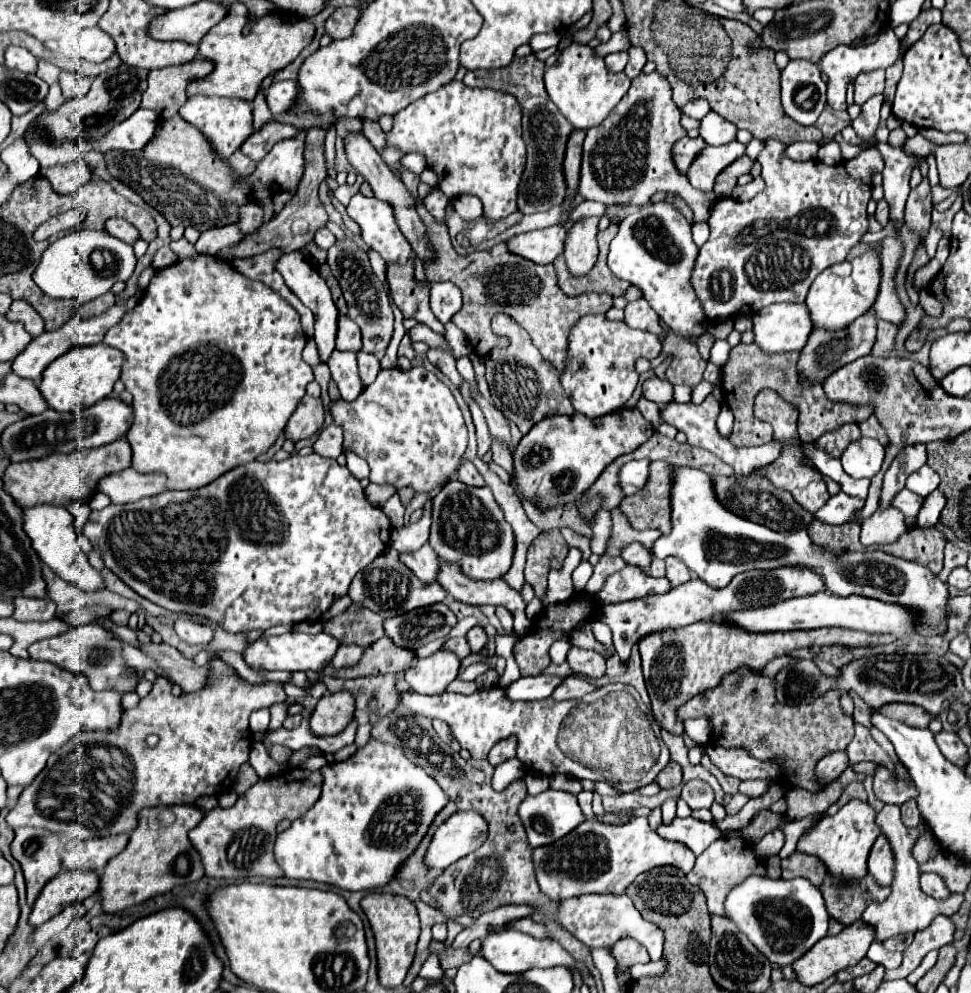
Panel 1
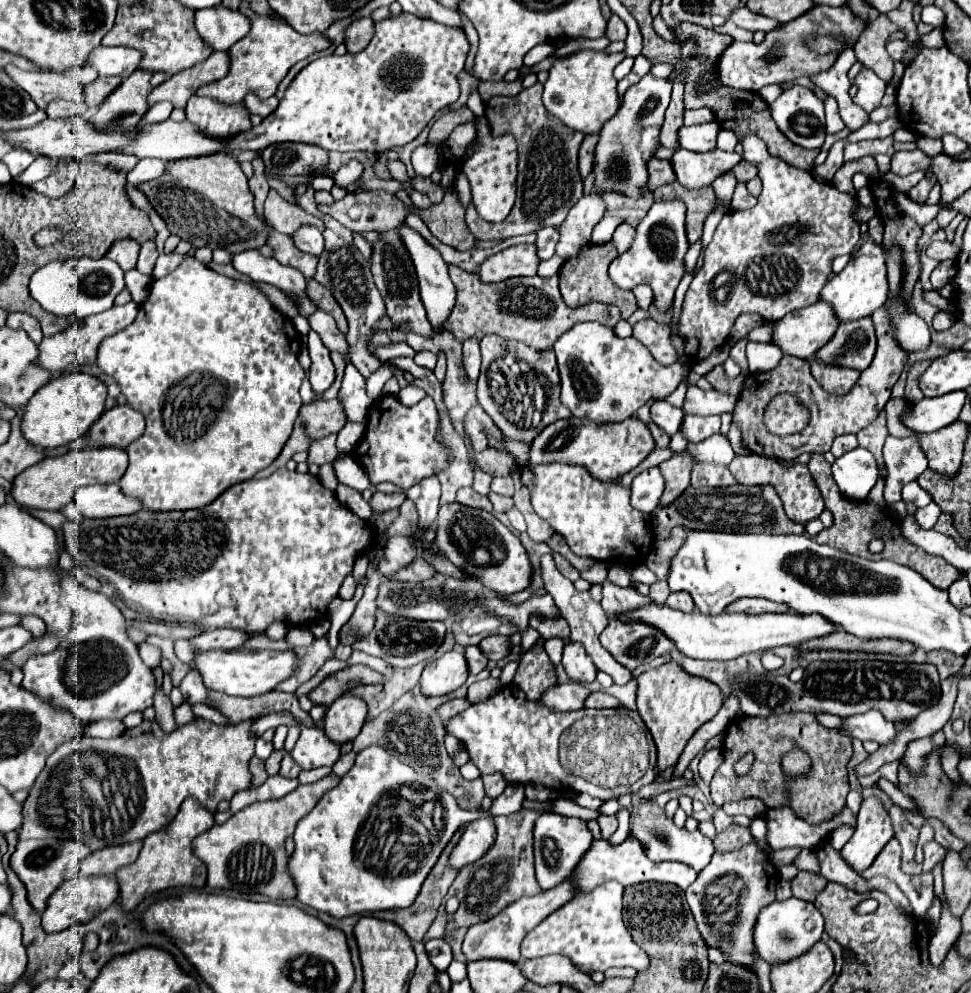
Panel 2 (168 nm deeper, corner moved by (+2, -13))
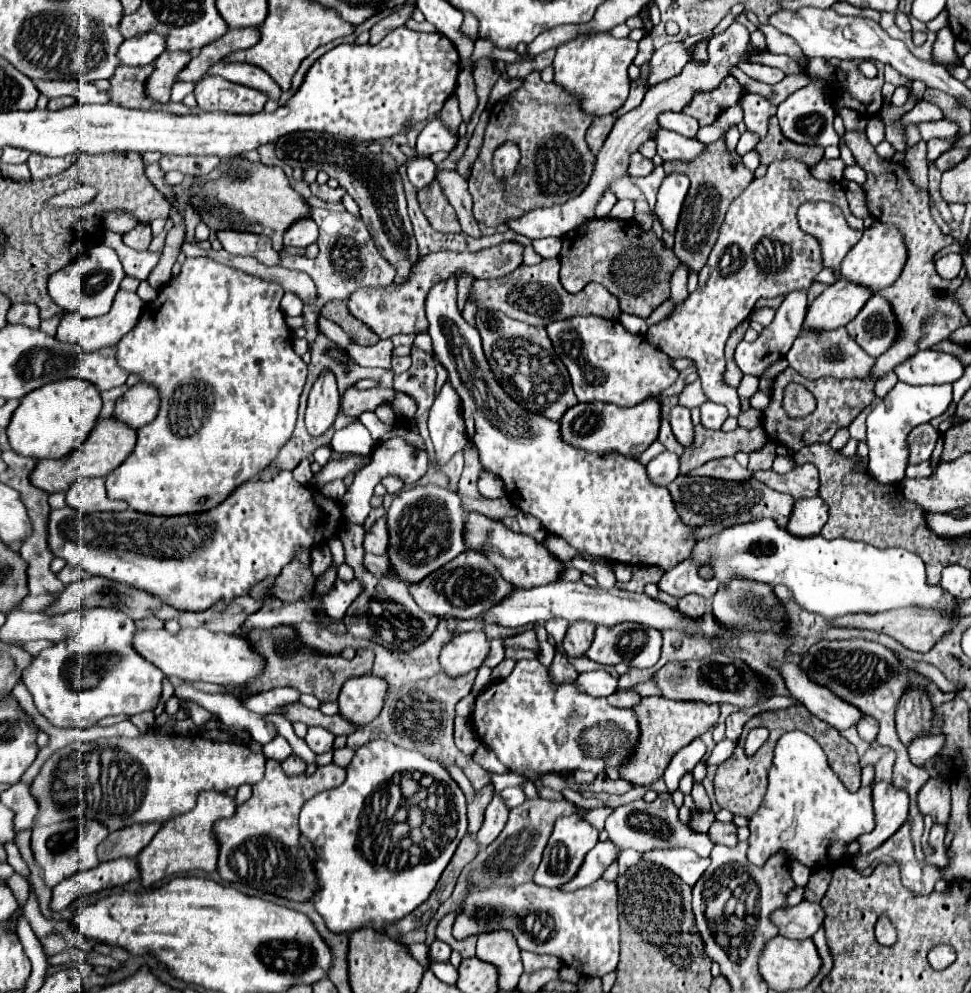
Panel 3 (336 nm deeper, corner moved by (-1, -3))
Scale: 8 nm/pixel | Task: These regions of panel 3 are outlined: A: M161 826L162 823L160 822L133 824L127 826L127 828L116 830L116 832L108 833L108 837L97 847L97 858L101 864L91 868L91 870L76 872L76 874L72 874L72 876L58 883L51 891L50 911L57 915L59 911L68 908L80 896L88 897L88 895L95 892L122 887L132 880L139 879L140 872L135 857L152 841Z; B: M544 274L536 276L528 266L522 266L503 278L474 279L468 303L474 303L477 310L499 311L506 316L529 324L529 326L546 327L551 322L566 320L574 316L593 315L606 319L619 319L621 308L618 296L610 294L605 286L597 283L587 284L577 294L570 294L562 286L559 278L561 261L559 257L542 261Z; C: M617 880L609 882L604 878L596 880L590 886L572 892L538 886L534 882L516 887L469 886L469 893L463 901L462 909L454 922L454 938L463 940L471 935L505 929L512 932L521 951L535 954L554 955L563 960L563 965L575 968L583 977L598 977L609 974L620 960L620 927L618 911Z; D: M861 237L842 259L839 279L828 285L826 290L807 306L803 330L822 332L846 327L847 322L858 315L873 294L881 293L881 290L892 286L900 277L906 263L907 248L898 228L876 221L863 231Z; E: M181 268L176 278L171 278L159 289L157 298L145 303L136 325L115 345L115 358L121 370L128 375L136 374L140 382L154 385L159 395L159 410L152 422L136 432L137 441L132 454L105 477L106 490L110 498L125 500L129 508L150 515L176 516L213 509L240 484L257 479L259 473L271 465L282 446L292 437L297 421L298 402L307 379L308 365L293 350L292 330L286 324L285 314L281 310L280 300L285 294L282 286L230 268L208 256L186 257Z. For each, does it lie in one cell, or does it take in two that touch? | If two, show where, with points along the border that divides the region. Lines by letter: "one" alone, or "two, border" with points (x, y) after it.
A: two, border (134, 859), (118, 857), (101, 863)
B: one
C: one
D: two, border (839, 278), (849, 280), (873, 293)
E: one

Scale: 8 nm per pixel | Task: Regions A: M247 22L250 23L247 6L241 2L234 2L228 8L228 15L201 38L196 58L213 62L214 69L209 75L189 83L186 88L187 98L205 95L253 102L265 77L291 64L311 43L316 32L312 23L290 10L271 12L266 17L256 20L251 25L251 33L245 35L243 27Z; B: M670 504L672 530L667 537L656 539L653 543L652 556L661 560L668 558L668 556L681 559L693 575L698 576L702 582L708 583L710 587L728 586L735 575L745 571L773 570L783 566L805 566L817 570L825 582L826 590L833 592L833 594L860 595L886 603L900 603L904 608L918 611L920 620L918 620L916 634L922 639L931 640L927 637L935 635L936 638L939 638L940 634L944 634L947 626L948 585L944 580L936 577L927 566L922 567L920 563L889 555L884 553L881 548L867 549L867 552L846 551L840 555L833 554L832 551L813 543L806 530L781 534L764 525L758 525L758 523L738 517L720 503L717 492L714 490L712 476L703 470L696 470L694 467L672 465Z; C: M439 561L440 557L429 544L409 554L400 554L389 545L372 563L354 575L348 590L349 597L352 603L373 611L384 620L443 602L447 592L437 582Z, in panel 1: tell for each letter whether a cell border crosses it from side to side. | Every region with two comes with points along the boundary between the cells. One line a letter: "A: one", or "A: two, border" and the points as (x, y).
A: one
B: one
C: two, border (400, 554), (399, 558), (423, 582), (436, 582)

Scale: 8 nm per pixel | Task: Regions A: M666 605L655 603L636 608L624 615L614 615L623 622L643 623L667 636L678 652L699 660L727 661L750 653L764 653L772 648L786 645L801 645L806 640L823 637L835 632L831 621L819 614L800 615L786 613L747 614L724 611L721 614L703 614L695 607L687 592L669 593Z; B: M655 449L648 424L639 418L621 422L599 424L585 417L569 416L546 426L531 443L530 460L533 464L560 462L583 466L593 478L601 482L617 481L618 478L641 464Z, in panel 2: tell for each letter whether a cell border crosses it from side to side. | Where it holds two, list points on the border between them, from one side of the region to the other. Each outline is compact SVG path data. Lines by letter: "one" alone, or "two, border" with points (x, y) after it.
A: two, border (665, 605), (683, 612), (695, 609)
B: one

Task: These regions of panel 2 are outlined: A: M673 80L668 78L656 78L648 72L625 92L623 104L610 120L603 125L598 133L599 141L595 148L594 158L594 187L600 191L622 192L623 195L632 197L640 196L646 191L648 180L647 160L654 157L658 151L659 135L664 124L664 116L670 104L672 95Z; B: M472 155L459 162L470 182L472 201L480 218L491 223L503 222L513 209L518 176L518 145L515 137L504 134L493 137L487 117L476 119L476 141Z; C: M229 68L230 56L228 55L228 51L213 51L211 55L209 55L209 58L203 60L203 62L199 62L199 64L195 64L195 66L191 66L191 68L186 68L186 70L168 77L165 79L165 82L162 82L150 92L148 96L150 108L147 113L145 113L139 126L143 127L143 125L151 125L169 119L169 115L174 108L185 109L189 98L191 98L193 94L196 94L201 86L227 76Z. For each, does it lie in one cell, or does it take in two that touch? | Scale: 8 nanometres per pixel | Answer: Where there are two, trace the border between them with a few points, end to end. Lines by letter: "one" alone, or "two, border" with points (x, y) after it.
A: one
B: one
C: two, border (150, 106), (157, 101), (167, 100), (174, 107)

